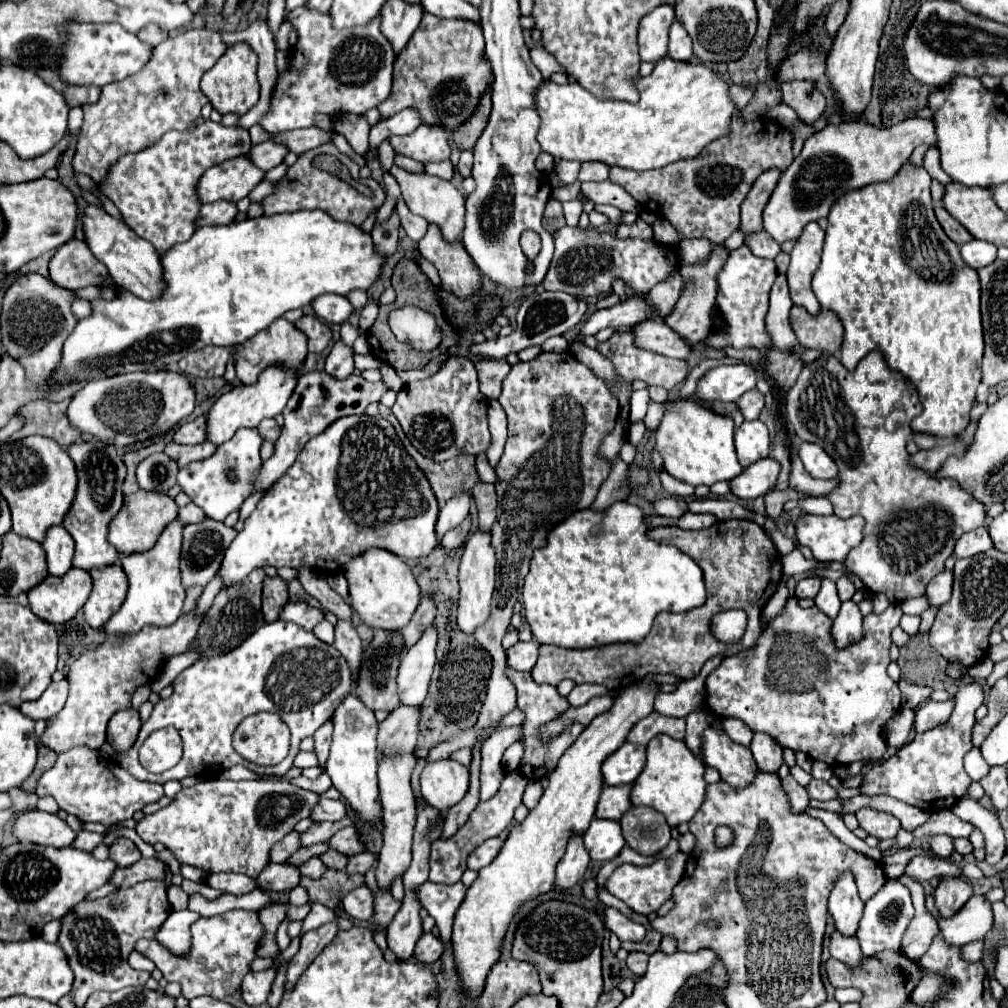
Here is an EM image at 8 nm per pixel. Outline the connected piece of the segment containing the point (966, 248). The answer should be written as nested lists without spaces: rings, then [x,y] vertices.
[[[971,240],[961,246],[961,256],[967,266],[979,270],[993,264],[993,260],[997,258],[997,246],[987,244],[983,240]]]

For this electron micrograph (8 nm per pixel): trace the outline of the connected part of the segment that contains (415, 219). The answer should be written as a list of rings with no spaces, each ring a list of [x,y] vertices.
[[[399,196],[397,198],[397,212],[399,212],[399,218],[401,218],[401,226],[405,228],[405,232],[407,232],[407,236],[411,238],[411,240],[419,240],[419,234],[423,234],[425,230],[427,230],[427,220],[425,218],[421,218],[421,216],[415,216],[409,208],[407,208],[407,204],[405,204],[405,200],[403,200],[403,196]]]

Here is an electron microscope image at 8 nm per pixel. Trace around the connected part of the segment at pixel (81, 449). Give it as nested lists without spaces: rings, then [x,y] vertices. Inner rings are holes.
[[[95,440],[71,444],[67,452],[71,454],[79,470],[79,494],[75,498],[75,506],[71,506],[71,514],[67,514],[67,522],[63,522],[77,544],[73,566],[89,572],[93,568],[117,564],[119,552],[107,542],[107,526],[123,506],[121,484],[125,480],[125,464],[113,446]]]

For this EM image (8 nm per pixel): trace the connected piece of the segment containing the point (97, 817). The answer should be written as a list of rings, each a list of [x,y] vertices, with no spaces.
[[[75,746],[57,756],[53,768],[49,768],[37,782],[35,794],[39,798],[51,796],[57,800],[59,808],[67,814],[77,816],[81,822],[101,822],[101,824],[119,824],[131,818],[145,804],[151,804],[163,796],[163,784],[141,782],[121,770],[115,760],[107,760],[99,750],[87,746]]]

